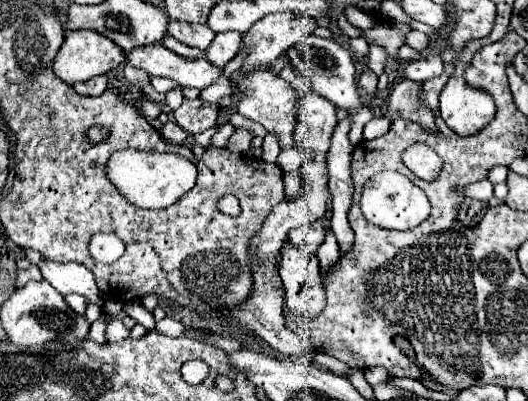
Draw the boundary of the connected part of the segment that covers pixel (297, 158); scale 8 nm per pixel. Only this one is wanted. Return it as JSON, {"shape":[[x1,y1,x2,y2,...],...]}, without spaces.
{"shape":[[290,148,290,150,282,150,280,156,276,158,276,164,284,170,284,172,294,172,306,158,308,154,302,152,302,150,296,150,296,148]]}

